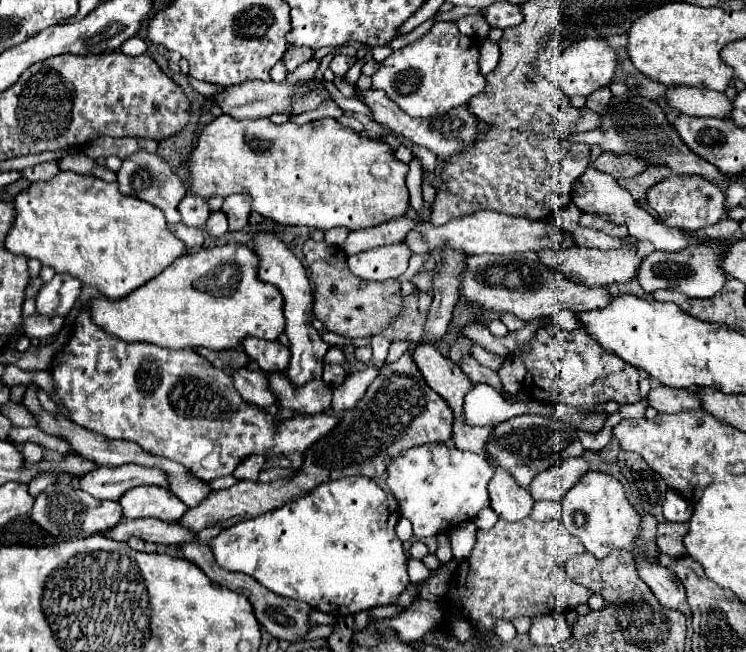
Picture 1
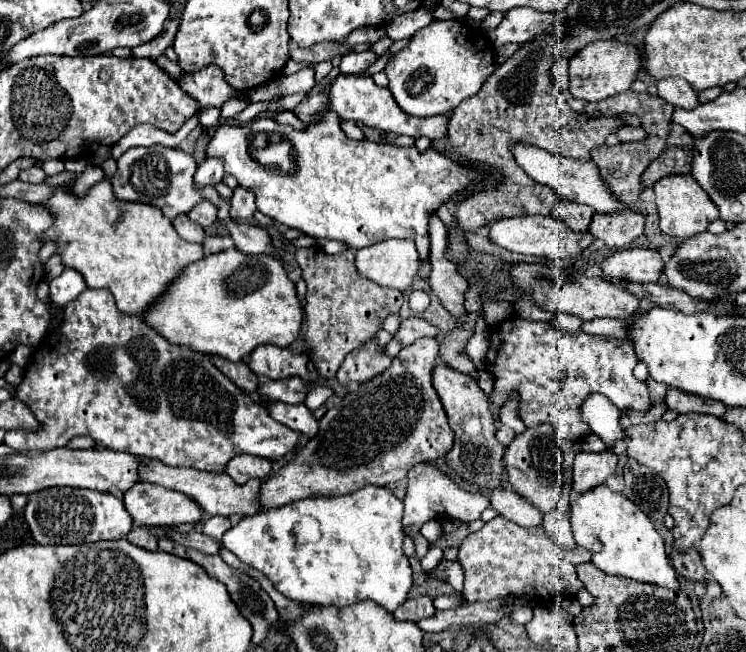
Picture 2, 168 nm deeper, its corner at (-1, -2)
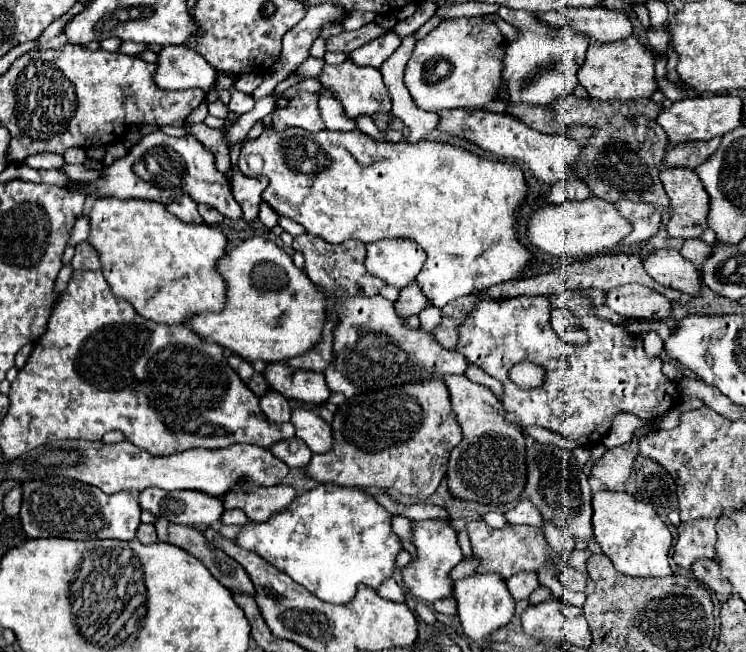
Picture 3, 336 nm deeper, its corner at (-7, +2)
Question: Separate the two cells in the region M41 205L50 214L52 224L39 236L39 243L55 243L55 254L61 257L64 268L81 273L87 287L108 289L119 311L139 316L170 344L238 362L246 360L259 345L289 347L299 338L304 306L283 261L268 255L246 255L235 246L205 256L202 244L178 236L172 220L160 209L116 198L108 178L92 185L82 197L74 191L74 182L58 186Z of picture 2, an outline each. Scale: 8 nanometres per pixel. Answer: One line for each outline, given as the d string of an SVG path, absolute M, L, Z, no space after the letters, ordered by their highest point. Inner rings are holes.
M108 178L92 185L82 197L74 191L74 182L58 186L41 205L50 214L52 224L39 236L39 243L55 243L55 254L61 257L64 268L81 273L87 287L108 289L125 315L139 316L184 266L205 257L202 244L178 236L172 220L160 209L116 198Z
M234 246L184 266L168 288L139 314L139 319L172 345L207 356L219 355L227 361L246 360L259 345L289 347L301 334L304 306L298 300L296 284L287 273L283 261L268 255L246 255Z

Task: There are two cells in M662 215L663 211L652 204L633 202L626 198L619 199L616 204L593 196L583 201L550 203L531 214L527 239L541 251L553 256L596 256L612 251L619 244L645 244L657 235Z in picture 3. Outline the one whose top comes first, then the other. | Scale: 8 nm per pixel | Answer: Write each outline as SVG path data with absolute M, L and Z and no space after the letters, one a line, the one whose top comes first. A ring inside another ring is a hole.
M599 197L587 200L568 200L565 203L549 204L531 214L528 226L528 240L546 254L562 257L596 256L612 251L632 231L633 225L623 217L613 203Z
M626 198L619 199L614 207L633 225L630 234L622 240L622 245L645 244L651 237L657 235L663 215L659 208L644 202L629 201Z

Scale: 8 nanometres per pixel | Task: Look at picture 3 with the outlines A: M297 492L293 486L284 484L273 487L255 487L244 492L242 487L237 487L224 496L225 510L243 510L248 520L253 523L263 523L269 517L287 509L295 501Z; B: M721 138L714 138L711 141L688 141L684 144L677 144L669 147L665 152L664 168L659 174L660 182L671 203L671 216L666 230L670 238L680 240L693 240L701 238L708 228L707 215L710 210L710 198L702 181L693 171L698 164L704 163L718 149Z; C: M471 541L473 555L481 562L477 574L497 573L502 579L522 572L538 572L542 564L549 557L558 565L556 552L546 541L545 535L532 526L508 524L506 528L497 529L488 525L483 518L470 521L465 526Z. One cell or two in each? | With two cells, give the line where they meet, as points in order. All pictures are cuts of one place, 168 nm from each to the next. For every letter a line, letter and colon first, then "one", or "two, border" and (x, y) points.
A: one
B: two, border (664, 166), (684, 166), (692, 169)
C: one

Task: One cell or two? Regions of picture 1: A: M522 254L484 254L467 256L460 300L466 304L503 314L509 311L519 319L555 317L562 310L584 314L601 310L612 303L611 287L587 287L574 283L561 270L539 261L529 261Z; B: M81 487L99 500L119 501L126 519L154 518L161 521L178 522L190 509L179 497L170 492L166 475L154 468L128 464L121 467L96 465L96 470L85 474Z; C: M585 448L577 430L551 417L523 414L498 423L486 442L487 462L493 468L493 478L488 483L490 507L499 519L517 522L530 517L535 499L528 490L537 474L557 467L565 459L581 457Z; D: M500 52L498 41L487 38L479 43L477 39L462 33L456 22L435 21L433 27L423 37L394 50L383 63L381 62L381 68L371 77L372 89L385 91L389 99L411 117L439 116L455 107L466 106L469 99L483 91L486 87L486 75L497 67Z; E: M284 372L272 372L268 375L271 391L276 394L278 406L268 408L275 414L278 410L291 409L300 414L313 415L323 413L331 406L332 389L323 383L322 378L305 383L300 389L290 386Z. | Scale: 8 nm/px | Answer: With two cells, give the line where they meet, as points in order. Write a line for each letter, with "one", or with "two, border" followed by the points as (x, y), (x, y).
A: one
B: two, border (169, 490), (154, 484), (140, 484), (129, 488), (119, 500)
C: two, border (487, 453), (491, 454), (495, 461), (519, 484), (527, 488)
D: two, border (480, 43), (478, 48), (478, 69), (485, 77)
E: one

